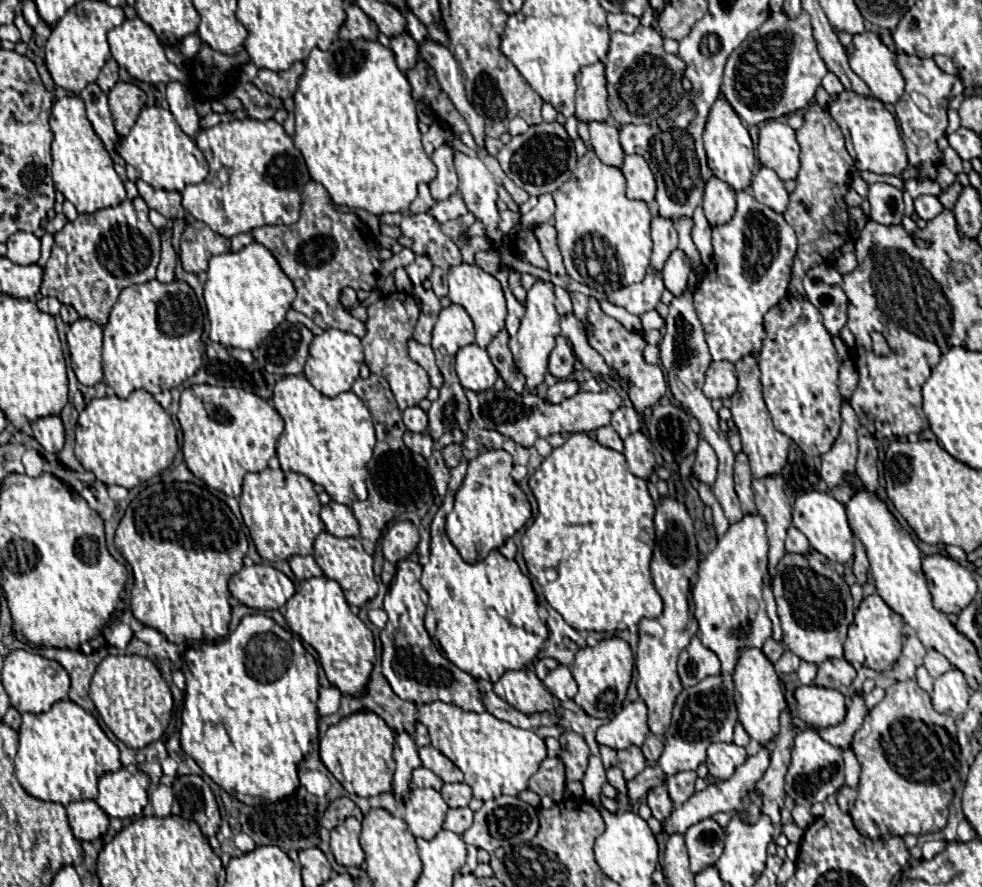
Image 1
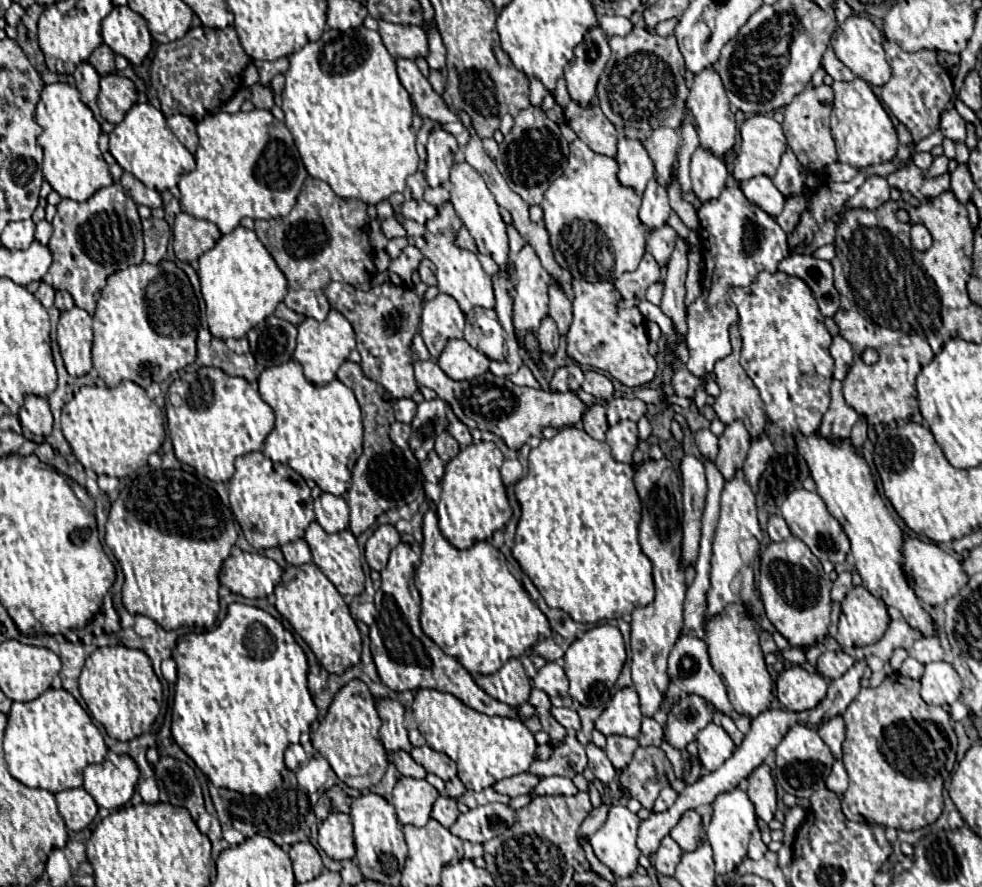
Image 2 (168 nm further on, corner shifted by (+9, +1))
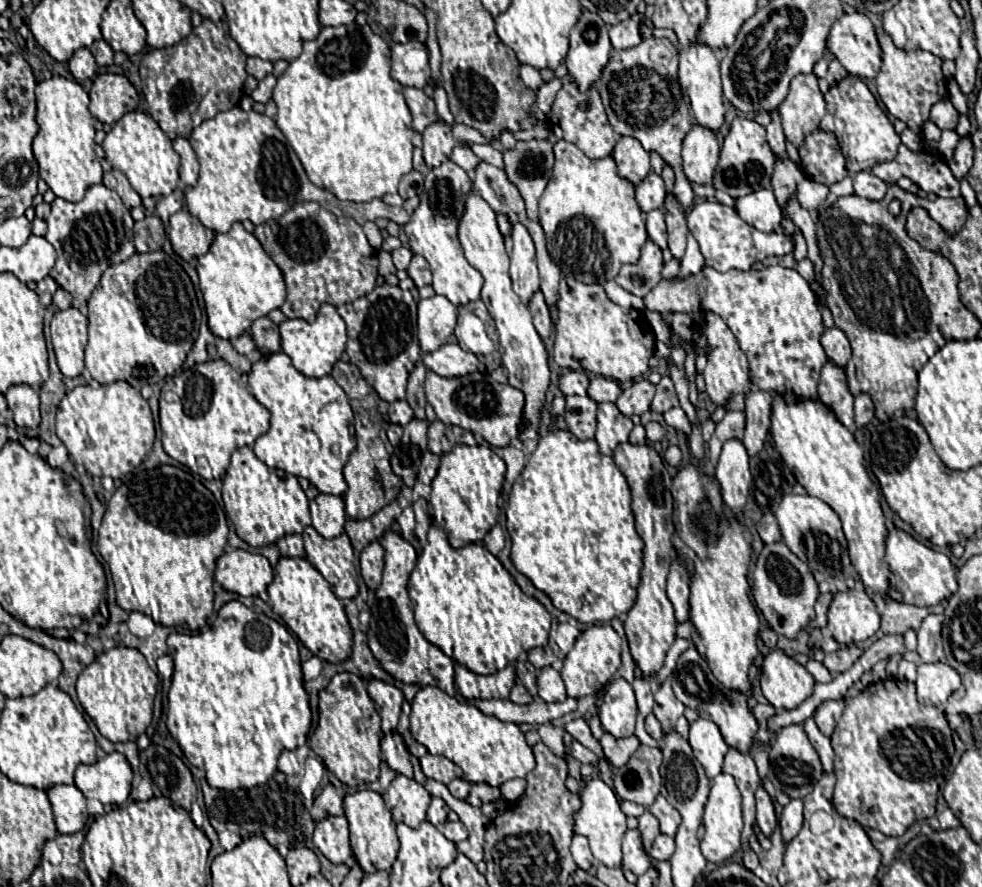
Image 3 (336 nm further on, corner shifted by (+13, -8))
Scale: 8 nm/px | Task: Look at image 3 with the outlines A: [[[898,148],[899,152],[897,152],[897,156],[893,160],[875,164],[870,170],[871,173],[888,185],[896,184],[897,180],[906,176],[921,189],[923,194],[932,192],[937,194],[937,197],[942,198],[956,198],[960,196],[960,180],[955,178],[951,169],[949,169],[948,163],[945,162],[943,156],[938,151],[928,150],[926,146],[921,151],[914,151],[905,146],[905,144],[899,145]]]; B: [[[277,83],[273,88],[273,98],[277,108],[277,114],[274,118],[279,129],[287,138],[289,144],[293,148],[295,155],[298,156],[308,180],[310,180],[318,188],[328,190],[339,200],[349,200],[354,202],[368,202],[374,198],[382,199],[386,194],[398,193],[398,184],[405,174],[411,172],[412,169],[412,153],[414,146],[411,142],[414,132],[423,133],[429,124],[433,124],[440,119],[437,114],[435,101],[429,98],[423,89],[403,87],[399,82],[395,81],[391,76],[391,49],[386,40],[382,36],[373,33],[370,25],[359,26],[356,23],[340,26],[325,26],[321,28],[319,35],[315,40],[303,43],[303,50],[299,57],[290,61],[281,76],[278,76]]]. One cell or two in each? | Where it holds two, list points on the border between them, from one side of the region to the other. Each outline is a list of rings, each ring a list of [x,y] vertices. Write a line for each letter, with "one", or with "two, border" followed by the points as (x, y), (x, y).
A: one
B: two, border (404, 87), (403, 97), (410, 112), (411, 126), (414, 131)

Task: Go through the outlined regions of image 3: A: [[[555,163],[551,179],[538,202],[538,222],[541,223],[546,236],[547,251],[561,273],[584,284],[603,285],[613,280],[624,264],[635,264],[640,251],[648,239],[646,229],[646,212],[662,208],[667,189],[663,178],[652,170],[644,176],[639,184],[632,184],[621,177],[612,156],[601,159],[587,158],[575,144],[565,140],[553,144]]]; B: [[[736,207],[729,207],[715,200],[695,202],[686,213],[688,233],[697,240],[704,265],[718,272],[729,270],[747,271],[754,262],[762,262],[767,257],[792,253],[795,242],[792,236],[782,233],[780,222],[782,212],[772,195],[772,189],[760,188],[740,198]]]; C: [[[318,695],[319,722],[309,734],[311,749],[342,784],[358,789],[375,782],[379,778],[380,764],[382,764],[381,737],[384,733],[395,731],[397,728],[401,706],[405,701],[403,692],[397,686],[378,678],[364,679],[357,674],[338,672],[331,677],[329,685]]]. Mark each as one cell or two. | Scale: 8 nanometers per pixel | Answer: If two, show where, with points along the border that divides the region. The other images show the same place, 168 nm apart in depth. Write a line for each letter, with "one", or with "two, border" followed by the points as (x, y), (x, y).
A: two, border (636, 185), (634, 188), (636, 203), (645, 213)
B: two, border (736, 207), (736, 213), (752, 227), (766, 232), (780, 230)
C: two, border (366, 679), (367, 693), (374, 701), (374, 708), (379, 716), (380, 727), (383, 733)

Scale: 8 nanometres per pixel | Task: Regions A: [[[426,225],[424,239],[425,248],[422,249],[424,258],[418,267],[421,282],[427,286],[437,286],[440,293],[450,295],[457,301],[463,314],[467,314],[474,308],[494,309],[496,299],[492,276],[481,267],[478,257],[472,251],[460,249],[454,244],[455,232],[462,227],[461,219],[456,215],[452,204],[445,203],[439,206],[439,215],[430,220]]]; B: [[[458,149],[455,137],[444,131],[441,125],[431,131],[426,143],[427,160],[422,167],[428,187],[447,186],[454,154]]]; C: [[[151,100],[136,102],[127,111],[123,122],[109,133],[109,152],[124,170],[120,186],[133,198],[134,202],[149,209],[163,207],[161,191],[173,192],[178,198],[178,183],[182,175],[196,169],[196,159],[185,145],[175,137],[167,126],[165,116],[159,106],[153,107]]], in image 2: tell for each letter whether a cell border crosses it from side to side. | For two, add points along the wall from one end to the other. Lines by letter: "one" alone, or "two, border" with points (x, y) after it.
A: two, border (424, 258), (426, 257), (434, 265), (437, 285)
B: one
C: two, border (124, 172), (130, 172), (146, 186), (160, 191)

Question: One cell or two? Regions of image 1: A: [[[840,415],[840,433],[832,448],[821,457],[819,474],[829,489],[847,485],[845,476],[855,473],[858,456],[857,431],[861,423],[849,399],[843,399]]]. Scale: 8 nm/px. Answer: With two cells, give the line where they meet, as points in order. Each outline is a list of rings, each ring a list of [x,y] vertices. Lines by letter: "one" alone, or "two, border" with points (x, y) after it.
A: one

